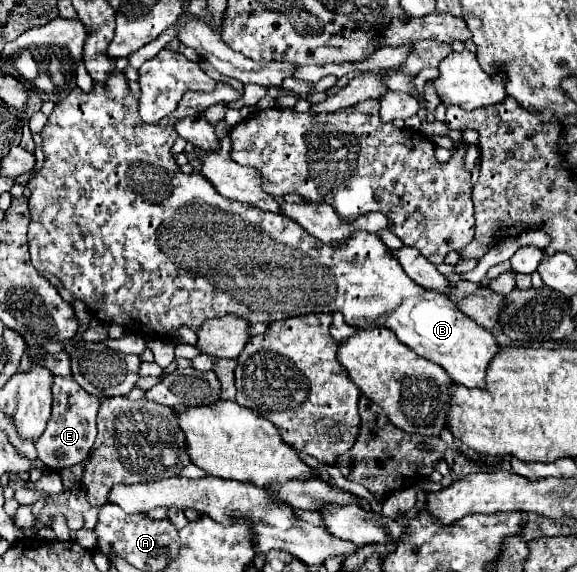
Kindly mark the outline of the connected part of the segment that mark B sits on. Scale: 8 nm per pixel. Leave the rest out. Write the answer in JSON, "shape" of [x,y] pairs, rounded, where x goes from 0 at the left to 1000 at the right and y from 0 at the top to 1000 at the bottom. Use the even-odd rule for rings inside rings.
{"shape":[[[196,126],[185,140],[185,147],[165,147],[161,157],[154,164],[147,164],[144,157],[130,154],[113,175],[106,175],[92,199],[85,203],[78,224],[71,227],[71,241],[75,241],[75,266],[78,266],[78,287],[68,297],[68,304],[61,311],[54,311],[54,318],[47,322],[54,332],[54,346],[50,346],[50,371],[54,371],[54,392],[50,392],[50,441],[54,441],[54,462],[64,472],[81,472],[88,476],[95,486],[106,490],[106,497],[137,524],[144,524],[154,538],[158,549],[165,549],[175,563],[185,566],[210,566],[220,580],[231,584],[244,584],[244,587],[258,587],[258,591],[300,591],[303,580],[321,566],[331,577],[345,577],[345,570],[362,559],[362,556],[380,556],[386,549],[407,549],[428,563],[456,563],[456,566],[470,566],[477,559],[494,559],[504,552],[522,552],[522,549],[542,549],[542,545],[591,545],[598,552],[598,563],[605,570],[619,570],[619,573],[674,573],[678,580],[685,580],[685,587],[705,601],[709,608],[716,608],[726,622],[764,636],[775,654],[792,668],[802,671],[809,678],[841,678],[841,654],[844,643],[854,629],[854,622],[865,615],[865,601],[858,594],[858,587],[827,570],[816,556],[809,556],[789,528],[782,528],[775,517],[768,517],[764,510],[747,510],[740,503],[730,503],[726,497],[719,497],[692,465],[692,458],[674,444],[674,434],[660,423],[660,416],[653,409],[643,406],[619,406],[615,413],[608,413],[608,420],[601,420],[598,427],[553,427],[553,420],[546,420],[542,413],[532,413],[532,406],[525,406],[525,399],[518,399],[518,392],[511,392],[508,385],[497,385],[487,374],[477,371],[456,371],[452,364],[435,364],[432,357],[414,357],[404,350],[393,350],[386,343],[380,343],[380,336],[373,336],[373,329],[366,329],[366,322],[345,308],[341,301],[334,304],[317,304],[310,297],[310,290],[300,280],[296,269],[296,255],[307,241],[303,234],[303,213],[317,203],[328,199],[352,199],[362,185],[369,185],[373,178],[411,178],[418,175],[421,164],[407,154],[400,154],[397,147],[380,143],[373,150],[369,161],[321,161],[310,185],[303,189],[303,196],[296,196],[296,203],[286,203],[282,210],[276,210],[276,217],[248,217],[248,210],[241,210],[241,175],[227,164],[224,150],[220,150],[220,136],[210,126]]]}

